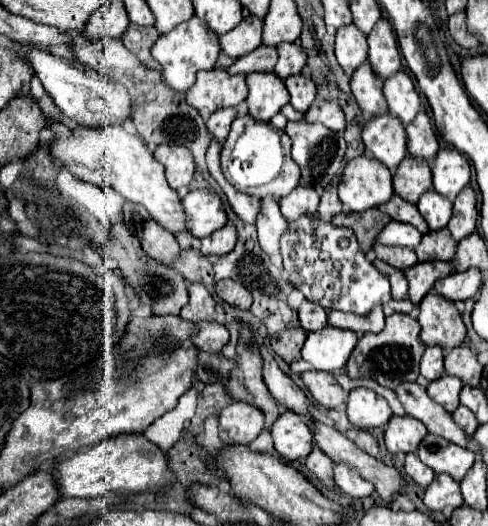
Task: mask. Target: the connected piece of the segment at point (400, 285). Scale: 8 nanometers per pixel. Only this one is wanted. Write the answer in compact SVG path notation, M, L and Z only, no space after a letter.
M375 260L373 262L375 264L375 268L381 272L381 274L385 274L387 278L389 278L389 282L391 282L391 296L395 298L395 300L403 300L403 298L407 298L407 278L405 278L405 274L401 272L401 270L397 270L397 268L391 268L389 264L383 264L381 260Z

